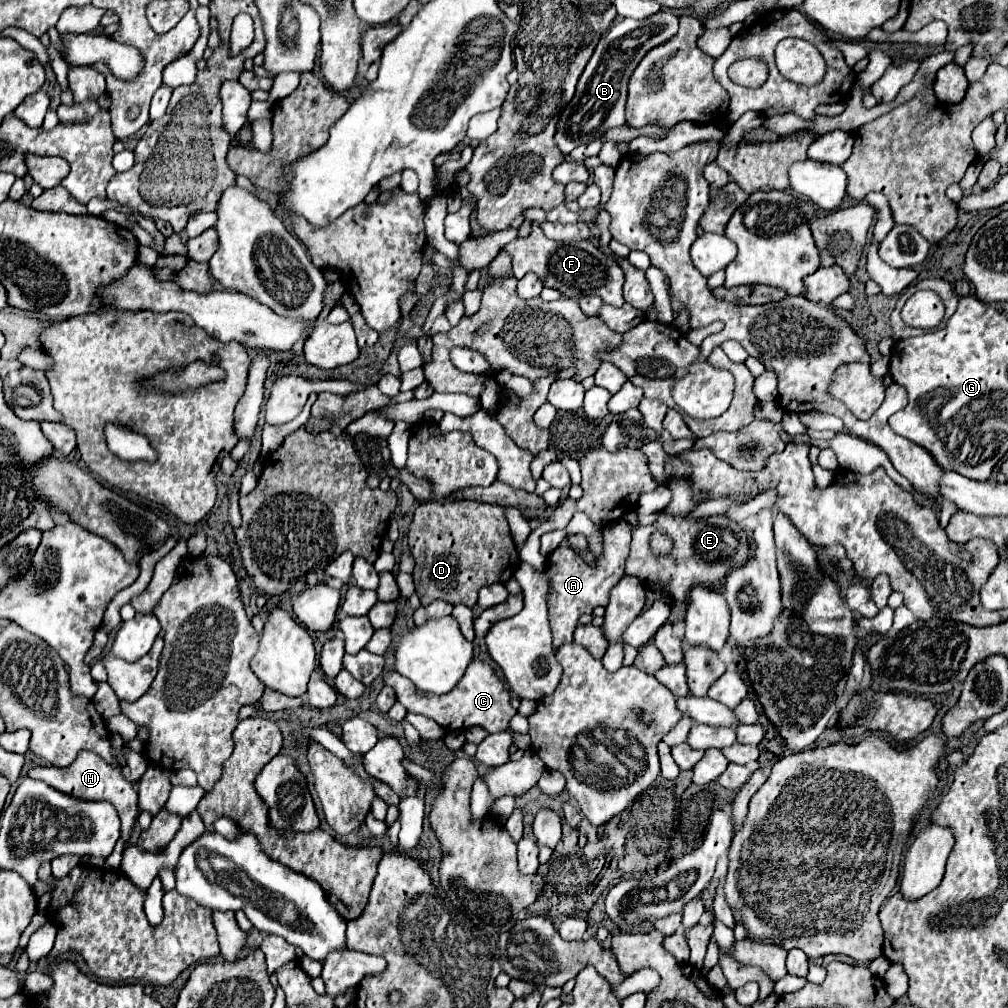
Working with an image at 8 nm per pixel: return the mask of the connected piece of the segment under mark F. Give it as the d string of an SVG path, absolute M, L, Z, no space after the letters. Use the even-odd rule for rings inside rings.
M539 224L533 226L533 232L529 234L529 238L525 240L513 240L505 246L505 250L511 254L513 258L513 276L517 280L521 280L527 272L533 272L539 276L539 280L543 282L543 286L551 286L551 288L557 288L563 296L567 298L579 298L581 294L597 294L603 298L605 304L611 304L611 306L623 306L623 282L625 282L625 276L623 276L623 270L619 264L615 264L613 260L609 260L603 252L599 252L591 242L587 240L581 240L581 242L555 242L555 240L549 240L541 230L539 230Z

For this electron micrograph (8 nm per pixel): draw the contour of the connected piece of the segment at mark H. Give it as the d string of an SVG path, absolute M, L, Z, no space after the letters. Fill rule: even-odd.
M79 752L79 756L75 758L75 762L67 768L57 768L57 766L35 766L27 772L27 776L35 778L35 780L41 780L45 784L49 784L51 788L63 792L63 794L69 794L69 796L75 796L79 800L105 800L109 804L115 806L119 818L121 818L121 834L113 852L106 858L104 869L116 871L119 870L119 864L122 861L122 855L124 851L124 844L131 834L131 828L135 824L135 818L139 814L139 808L137 808L137 792L133 790L133 784L123 776L121 768L119 766L113 766L113 764L107 764L99 754L95 752Z

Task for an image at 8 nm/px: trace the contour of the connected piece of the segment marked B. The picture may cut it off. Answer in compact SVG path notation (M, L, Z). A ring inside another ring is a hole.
M659 10L657 14L651 14L643 20L623 18L615 20L607 34L599 40L589 64L585 66L575 96L571 98L571 104L565 106L565 110L559 116L557 132L555 132L555 144L563 154L569 154L575 146L583 142L591 142L601 138L601 134L609 128L623 126L625 124L625 100L627 100L627 82L641 58L655 48L657 44L665 44L675 36L679 26L679 14L673 10Z

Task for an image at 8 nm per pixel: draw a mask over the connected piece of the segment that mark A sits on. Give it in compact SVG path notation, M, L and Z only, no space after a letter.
M617 520L607 526L607 536L603 544L603 554L597 558L595 566L589 566L577 550L571 546L559 546L547 558L547 572L553 582L553 594L549 602L549 624L553 632L553 648L573 642L573 632L581 614L591 614L591 608L607 606L611 588L625 574L625 560L629 556L631 526L625 520Z

